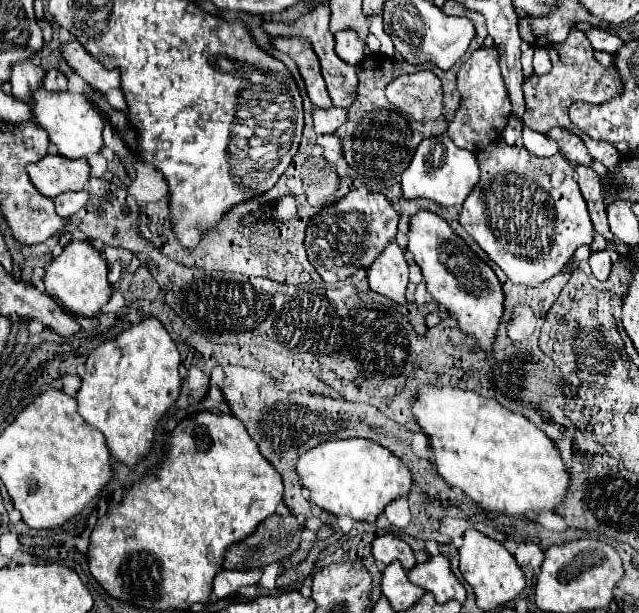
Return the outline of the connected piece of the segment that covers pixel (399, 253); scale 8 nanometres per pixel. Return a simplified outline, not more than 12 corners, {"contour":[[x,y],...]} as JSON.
{"contour":[[384,247],[368,267],[372,291],[404,305],[404,249]]}

